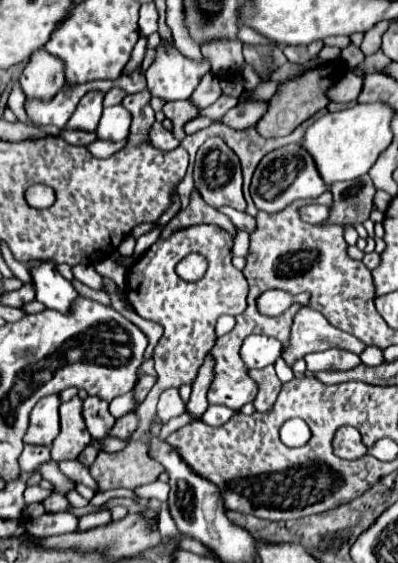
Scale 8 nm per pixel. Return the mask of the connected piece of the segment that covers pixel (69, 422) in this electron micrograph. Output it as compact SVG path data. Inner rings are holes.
M78 396L60 406L60 426L62 430L52 442L50 456L56 462L78 458L80 452L92 442L90 434L86 432L86 424L82 420L82 400Z

